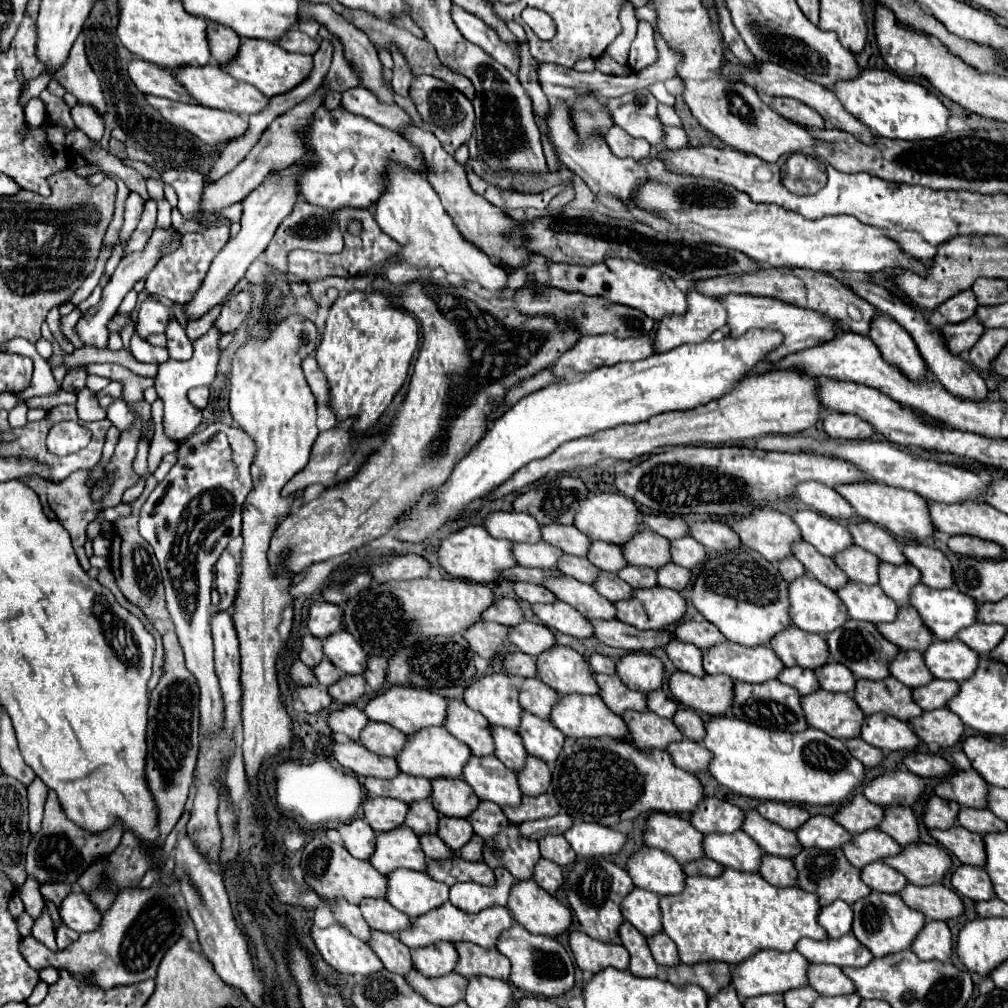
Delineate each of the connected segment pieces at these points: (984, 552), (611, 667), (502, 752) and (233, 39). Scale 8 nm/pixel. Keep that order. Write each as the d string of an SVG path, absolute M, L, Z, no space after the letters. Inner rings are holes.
M954 535L954 537L950 537L948 547L956 555L974 557L974 559L998 559L1002 555L1000 545L996 545L992 541L978 539L978 537L970 537L970 535Z
M592 653L590 659L588 659L590 667L594 673L606 673L606 675L614 675L616 673L616 661L606 657L606 655L600 655L600 653Z
M492 727L492 737L496 743L496 757L512 771L524 769L524 757L528 757L528 753L520 735L504 727Z
M208 21L208 43L210 43L210 53L212 59L220 65L224 65L228 59L232 59L240 47L240 37L232 33L232 29L224 29L224 25L212 25Z

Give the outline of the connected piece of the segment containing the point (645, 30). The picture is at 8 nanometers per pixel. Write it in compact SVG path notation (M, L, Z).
M648 21L638 23L638 35L630 47L628 65L632 71L640 71L656 61L656 47L654 47L654 31Z

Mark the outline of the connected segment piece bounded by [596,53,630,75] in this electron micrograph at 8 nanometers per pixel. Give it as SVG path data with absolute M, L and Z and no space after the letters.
M604 53L600 59L596 59L596 69L602 71L602 73L612 73L612 75L626 75L626 73L630 73L620 63L616 63L608 53Z

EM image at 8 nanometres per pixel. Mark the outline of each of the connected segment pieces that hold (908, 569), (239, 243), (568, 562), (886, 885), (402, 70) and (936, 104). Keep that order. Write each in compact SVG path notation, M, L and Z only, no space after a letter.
M880 563L880 587L888 597L900 605L908 605L908 593L912 585L920 583L920 573L914 565L890 565Z
M292 165L290 169L284 169L282 173L278 173L276 177L268 177L260 187L256 187L246 199L244 199L244 213L242 213L242 229L236 237L232 237L224 249L216 255L216 259L210 265L210 271L202 283L202 287L198 289L198 293L194 295L194 299L188 303L188 317L196 319L202 317L208 309L212 309L214 305L222 303L228 293L232 291L232 287L244 277L248 265L260 257L260 253L266 249L266 245L270 243L270 239L274 237L276 227L280 225L280 221L292 211L294 203L298 201L298 189L296 189L296 165Z
M564 555L562 559L560 559L560 563L558 563L558 569L564 573L564 575L568 575L568 577L574 577L574 579L578 579L578 581L582 581L582 583L590 583L592 585L592 581L596 581L596 577L598 577L598 569L596 569L596 565L592 565L588 559L584 559L584 557L574 557L574 555Z
M872 863L866 865L862 869L862 881L872 889L872 891L880 891L880 893L894 893L898 895L900 889L904 889L904 885L908 885L906 877L902 873L898 873L896 869L888 867L886 863Z
M392 49L392 57L394 57L394 77L392 77L392 89L402 95L402 97L410 97L408 89L410 83L414 81L414 73L412 69L408 69L408 61L404 61L404 55L396 53L396 49Z
M860 69L860 77L852 81L836 81L832 87L844 109L870 127L876 135L888 139L930 139L946 133L948 109L942 101L932 95L924 85L900 79L892 71L882 69Z

